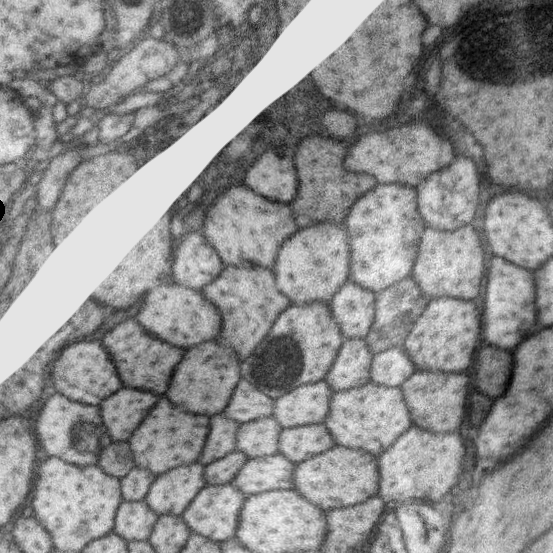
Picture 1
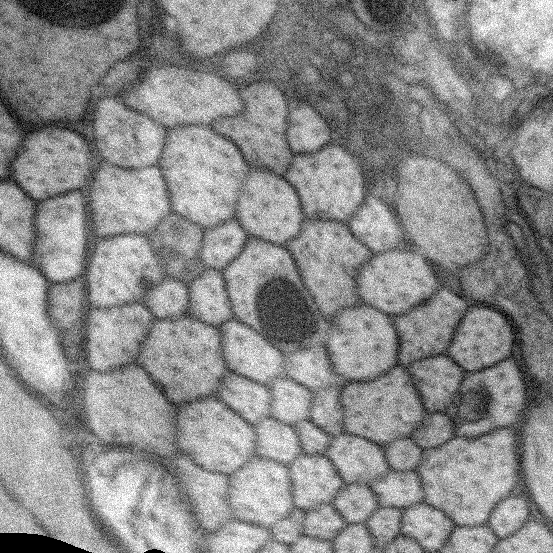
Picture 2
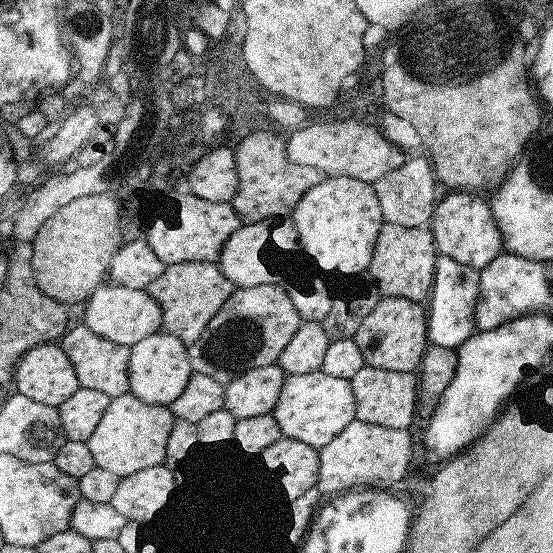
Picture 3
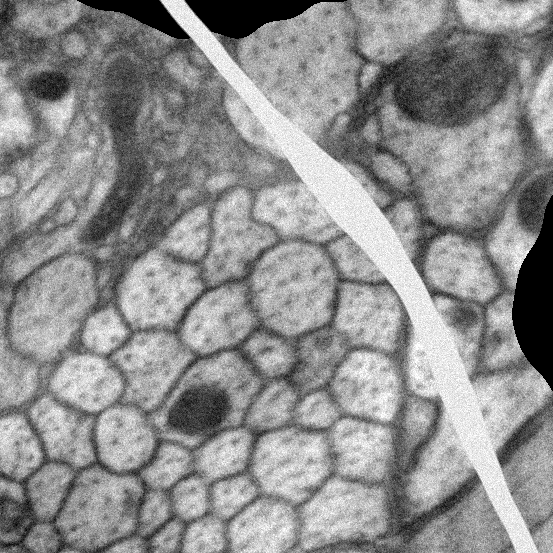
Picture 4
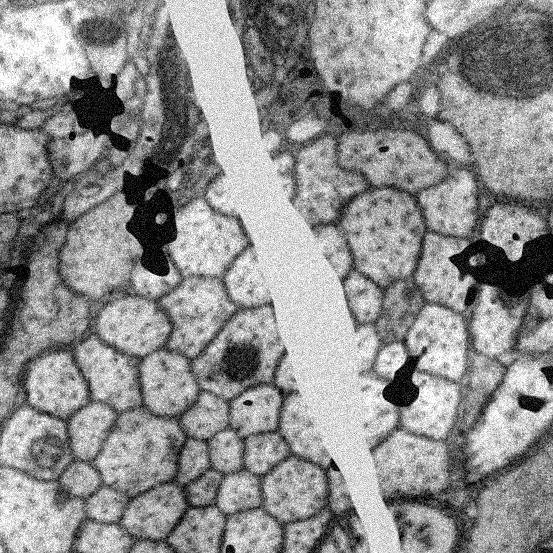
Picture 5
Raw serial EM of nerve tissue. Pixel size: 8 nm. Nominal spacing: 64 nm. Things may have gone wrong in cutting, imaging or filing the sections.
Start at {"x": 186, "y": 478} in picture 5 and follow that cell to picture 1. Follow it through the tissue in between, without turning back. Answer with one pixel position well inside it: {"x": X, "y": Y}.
{"x": 221, "y": 443}

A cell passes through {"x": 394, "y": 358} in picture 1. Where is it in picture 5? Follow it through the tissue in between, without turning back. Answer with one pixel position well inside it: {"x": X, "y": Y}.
{"x": 394, "y": 362}

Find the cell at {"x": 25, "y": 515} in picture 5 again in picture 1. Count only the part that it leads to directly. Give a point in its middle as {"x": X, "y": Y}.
{"x": 78, "y": 504}

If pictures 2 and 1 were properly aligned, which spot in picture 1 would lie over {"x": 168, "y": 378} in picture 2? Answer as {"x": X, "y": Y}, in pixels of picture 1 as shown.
{"x": 377, "y": 437}

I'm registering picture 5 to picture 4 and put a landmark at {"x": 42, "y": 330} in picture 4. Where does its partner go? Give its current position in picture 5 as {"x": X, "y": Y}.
{"x": 92, "y": 270}

